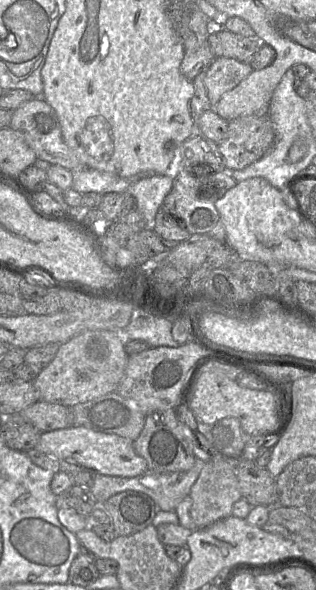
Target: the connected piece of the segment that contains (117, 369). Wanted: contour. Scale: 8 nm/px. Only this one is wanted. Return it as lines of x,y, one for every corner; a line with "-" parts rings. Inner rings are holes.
82,332
60,343
54,359
37,374
33,383
39,400
72,407
116,391
123,378
128,358
121,332

